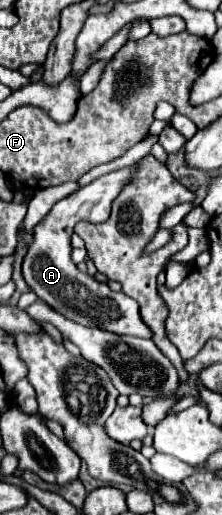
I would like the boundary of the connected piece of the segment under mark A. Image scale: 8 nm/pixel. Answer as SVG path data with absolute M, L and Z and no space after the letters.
M133 166L123 168L111 174L105 174L87 186L75 190L67 198L59 200L53 204L49 214L33 228L33 242L29 244L23 264L21 264L21 274L29 288L51 308L61 312L63 316L69 316L71 320L83 324L83 326L97 326L107 332L115 334L125 334L125 336L139 336L139 338L151 338L149 326L141 322L139 306L137 300L129 298L123 292L113 292L109 290L107 284L95 282L91 276L81 274L77 268L73 270L71 262L71 244L69 238L73 234L73 226L81 220L87 222L105 222L111 212L111 202L113 198L121 192L121 186L131 178Z

